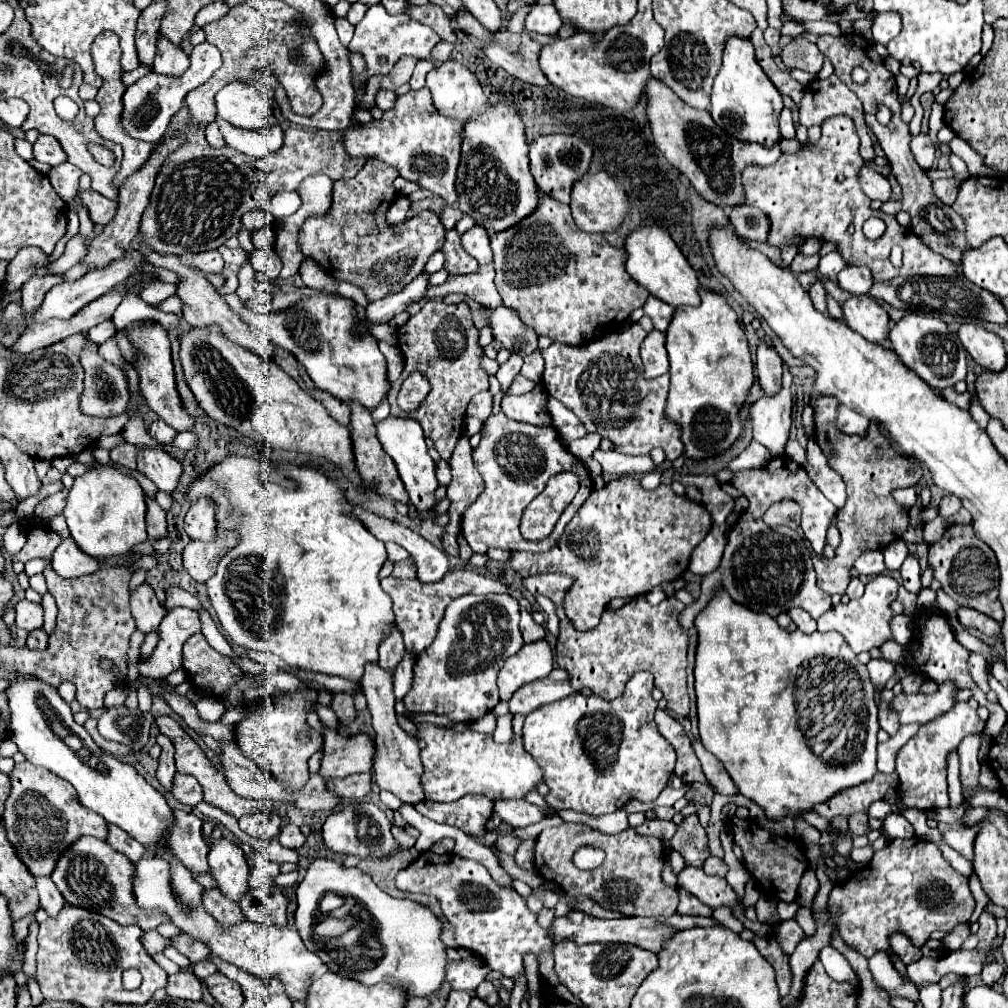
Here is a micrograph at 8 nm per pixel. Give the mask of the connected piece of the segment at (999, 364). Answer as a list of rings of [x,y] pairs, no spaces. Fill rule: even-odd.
[[[964,323],[958,337],[972,359],[986,371],[1002,371],[1006,367],[1006,351],[998,335],[986,331],[978,323]]]

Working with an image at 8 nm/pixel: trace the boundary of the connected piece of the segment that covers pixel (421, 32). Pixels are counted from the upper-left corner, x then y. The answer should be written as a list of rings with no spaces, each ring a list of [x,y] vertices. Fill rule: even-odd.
[[[374,5],[374,7],[370,7],[366,11],[366,17],[362,19],[362,23],[356,25],[354,39],[350,41],[348,49],[352,53],[360,53],[364,57],[364,61],[366,61],[366,67],[376,71],[380,57],[384,57],[390,67],[402,55],[412,55],[412,57],[418,57],[418,59],[428,59],[432,47],[438,41],[440,41],[438,35],[434,35],[434,31],[430,27],[418,23],[416,19],[412,19],[408,15],[388,15],[382,5]]]

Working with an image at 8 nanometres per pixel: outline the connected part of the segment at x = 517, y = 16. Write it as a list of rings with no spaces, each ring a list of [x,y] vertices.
[[[522,7],[522,9],[518,9],[518,11],[514,13],[514,17],[508,21],[506,29],[508,29],[510,33],[522,33],[522,31],[524,31],[524,17],[526,17],[528,11],[530,11],[530,7]]]

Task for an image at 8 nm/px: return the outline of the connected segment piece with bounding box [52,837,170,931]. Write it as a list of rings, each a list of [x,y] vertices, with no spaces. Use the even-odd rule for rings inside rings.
[[[82,837],[74,847],[62,855],[54,869],[52,881],[72,907],[84,907],[96,911],[120,925],[138,925],[142,931],[152,931],[162,923],[168,923],[168,915],[162,909],[142,909],[134,897],[136,867],[126,855],[114,851],[106,841]]]

